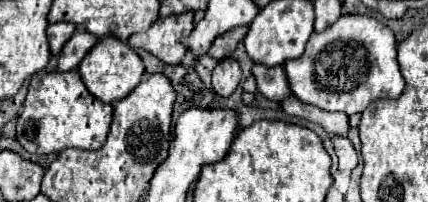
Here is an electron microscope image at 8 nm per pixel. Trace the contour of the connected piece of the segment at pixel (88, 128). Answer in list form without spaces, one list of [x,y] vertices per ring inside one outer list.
[[[70,70],[70,72],[38,72],[32,76],[22,114],[16,120],[16,140],[30,154],[58,154],[66,148],[98,150],[106,142],[110,122],[112,122],[112,106],[94,98],[86,90],[86,86],[84,86],[84,82],[76,70]]]

